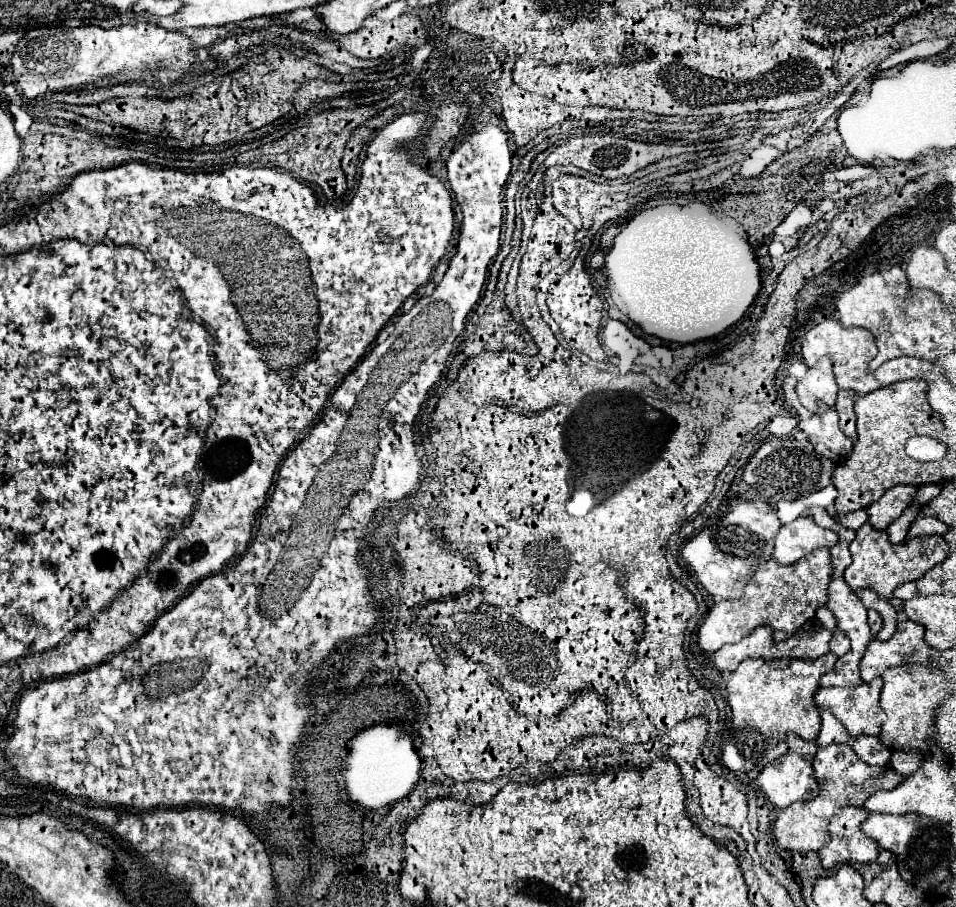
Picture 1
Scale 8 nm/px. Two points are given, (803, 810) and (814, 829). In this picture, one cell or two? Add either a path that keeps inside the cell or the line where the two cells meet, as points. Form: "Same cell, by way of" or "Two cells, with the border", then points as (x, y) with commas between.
Same cell, by way of (812, 820)

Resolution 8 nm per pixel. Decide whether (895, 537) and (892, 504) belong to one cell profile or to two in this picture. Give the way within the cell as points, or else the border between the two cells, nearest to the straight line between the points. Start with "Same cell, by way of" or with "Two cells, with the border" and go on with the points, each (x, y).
Two cells, with the border (886, 531), (886, 529), (896, 519), (898, 519), (900, 515), (903, 515), (903, 512), (911, 504)

